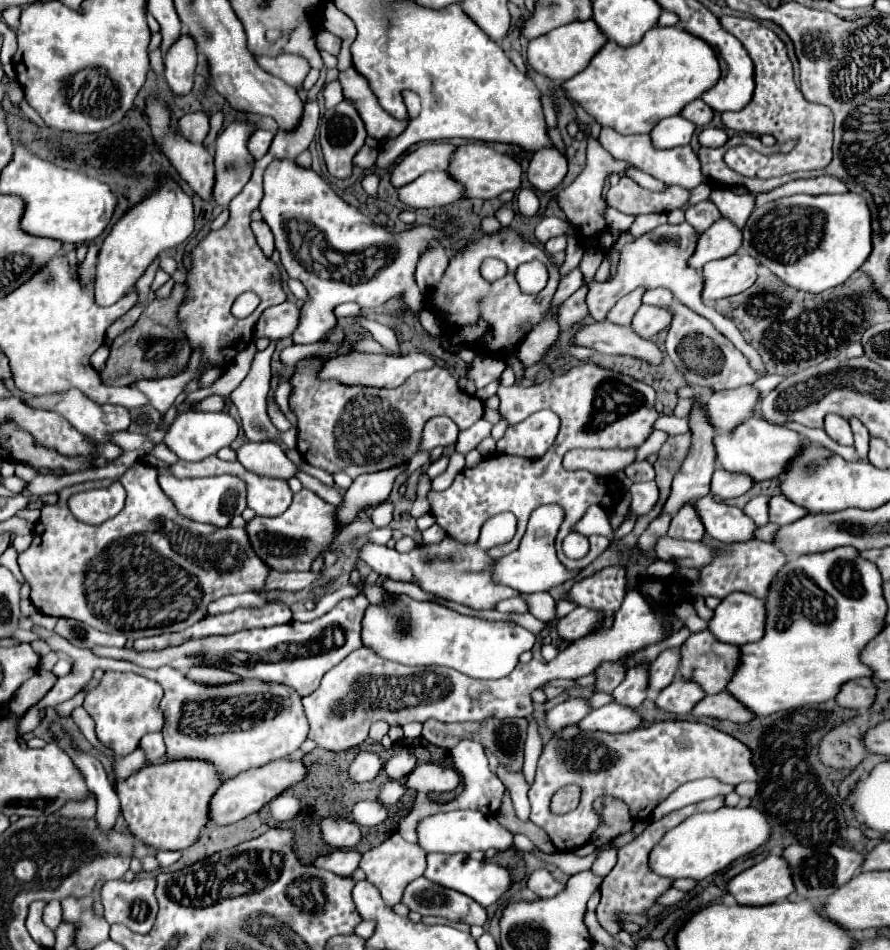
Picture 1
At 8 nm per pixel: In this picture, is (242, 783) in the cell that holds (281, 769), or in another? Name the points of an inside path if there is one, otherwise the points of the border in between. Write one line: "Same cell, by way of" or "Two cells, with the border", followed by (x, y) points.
Same cell, by way of (261, 776)

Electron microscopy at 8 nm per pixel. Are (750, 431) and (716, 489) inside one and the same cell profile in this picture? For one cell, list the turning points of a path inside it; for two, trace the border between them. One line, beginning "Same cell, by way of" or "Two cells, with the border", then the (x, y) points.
Two cells, with the border (717, 468), (727, 470), (727, 472), (732, 472), (735, 474), (746, 474), (754, 480), (755, 484)

